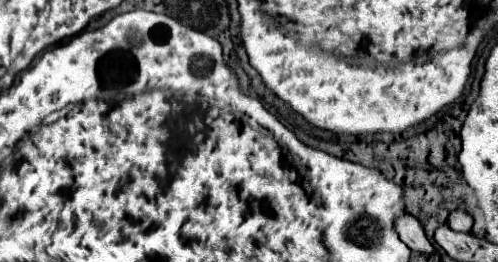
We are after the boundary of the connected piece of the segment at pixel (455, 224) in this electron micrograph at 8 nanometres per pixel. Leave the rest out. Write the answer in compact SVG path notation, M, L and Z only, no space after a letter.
M452 211L448 217L448 225L450 225L450 229L454 229L458 233L470 233L472 217L466 211Z

